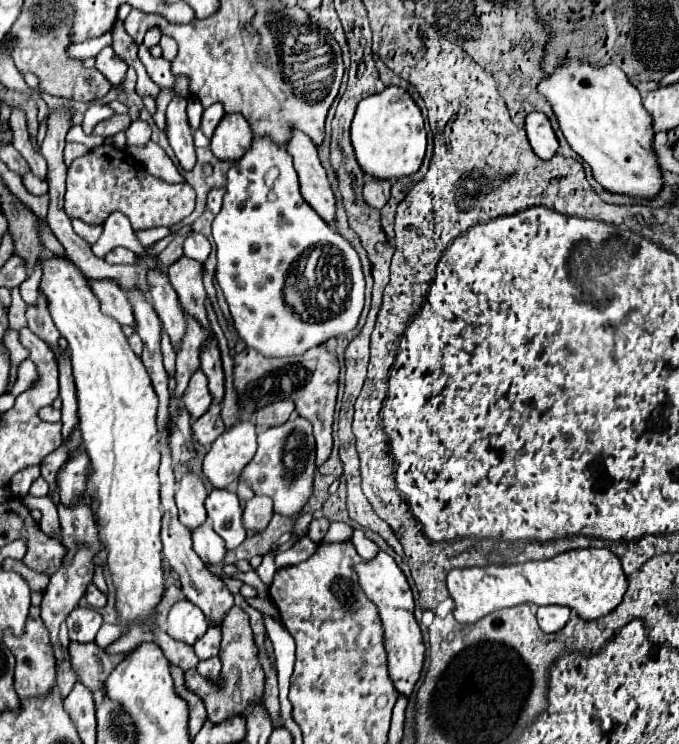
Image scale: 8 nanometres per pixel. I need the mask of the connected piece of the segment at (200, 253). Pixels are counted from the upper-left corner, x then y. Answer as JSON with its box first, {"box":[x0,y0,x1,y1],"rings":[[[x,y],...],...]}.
{"box":[184,232,210,262],"rings":[[[192,232],[186,236],[184,240],[184,256],[192,258],[192,260],[198,260],[198,262],[204,262],[210,254],[210,242],[204,234],[200,232]]]}

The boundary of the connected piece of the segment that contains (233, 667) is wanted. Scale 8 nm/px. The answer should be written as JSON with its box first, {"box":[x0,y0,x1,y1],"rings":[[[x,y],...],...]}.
{"box":[184,606,264,722],"rings":[[[234,606],[228,612],[228,618],[224,618],[220,660],[222,660],[222,668],[224,668],[224,682],[220,684],[220,688],[208,688],[208,680],[200,678],[196,669],[184,672],[186,688],[202,698],[202,702],[208,710],[208,720],[210,722],[226,720],[232,714],[244,716],[248,706],[252,706],[254,702],[258,702],[258,704],[264,702],[264,670],[258,662],[258,648],[256,648],[256,642],[254,642],[254,634],[250,630],[248,614],[238,606]]]}

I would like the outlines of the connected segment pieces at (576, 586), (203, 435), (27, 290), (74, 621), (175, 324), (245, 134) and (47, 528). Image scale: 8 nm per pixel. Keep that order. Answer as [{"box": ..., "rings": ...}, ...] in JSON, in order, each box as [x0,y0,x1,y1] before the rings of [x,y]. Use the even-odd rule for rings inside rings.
[{"box":[446,548,628,624],"rings":[[[584,548],[568,550],[550,560],[454,568],[446,576],[446,584],[454,600],[454,618],[462,624],[474,624],[494,610],[526,602],[536,606],[568,606],[584,620],[598,620],[622,602],[628,588],[628,576],[618,556],[608,548]]]},{"box":[192,402,224,446],"rings":[[[212,402],[210,410],[192,422],[192,432],[194,432],[194,438],[204,446],[212,444],[216,436],[224,432],[224,426],[220,420],[220,402]]]},{"box":[20,257,41,305],"rings":[[[38,257],[34,272],[20,285],[20,294],[27,305],[36,305],[38,302],[38,287],[41,276],[41,257]]]},{"box":[66,608,102,642],"rings":[[[76,608],[66,618],[68,638],[72,642],[94,642],[96,632],[102,626],[102,616],[90,608]]]},{"box":[148,270,186,352],"rings":[[[158,270],[148,272],[148,284],[150,284],[152,306],[162,322],[164,332],[170,336],[174,352],[178,352],[180,342],[186,334],[186,318],[184,318],[184,312],[180,310],[180,302],[176,298],[176,292],[172,290],[168,278]]]},{"box":[210,114,252,162],"rings":[[[226,114],[214,130],[210,148],[216,158],[236,162],[244,156],[252,140],[252,128],[244,118],[240,114]]]},{"box":[20,496,60,540],"rings":[[[22,496],[20,502],[28,508],[28,510],[40,510],[42,512],[42,524],[40,530],[48,536],[56,536],[60,540],[60,524],[58,524],[58,512],[56,506],[52,506],[52,502],[48,502],[48,496],[44,498],[36,498],[36,496]]]}]

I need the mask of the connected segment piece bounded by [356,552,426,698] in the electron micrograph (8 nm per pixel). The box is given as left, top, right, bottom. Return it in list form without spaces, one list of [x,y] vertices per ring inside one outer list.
[[[380,552],[374,560],[370,562],[362,562],[360,566],[356,566],[358,578],[360,578],[360,586],[364,590],[364,594],[368,596],[368,600],[372,600],[378,608],[378,614],[382,618],[382,626],[386,632],[386,650],[388,650],[388,670],[390,670],[390,678],[394,682],[394,688],[398,690],[398,694],[410,698],[422,666],[424,666],[424,642],[422,642],[422,632],[416,624],[414,618],[414,598],[412,598],[412,590],[406,582],[406,576],[402,574],[402,570],[398,568],[398,564],[394,562],[392,556],[388,556],[386,552]]]

